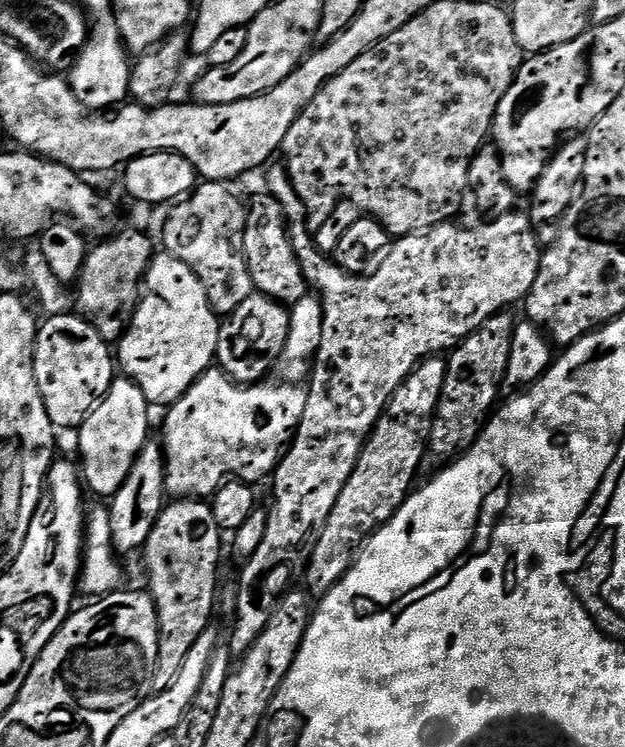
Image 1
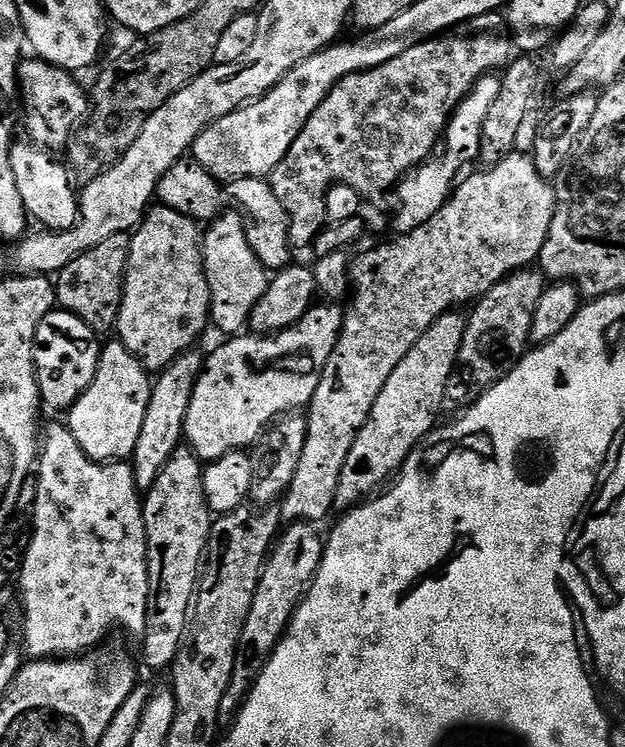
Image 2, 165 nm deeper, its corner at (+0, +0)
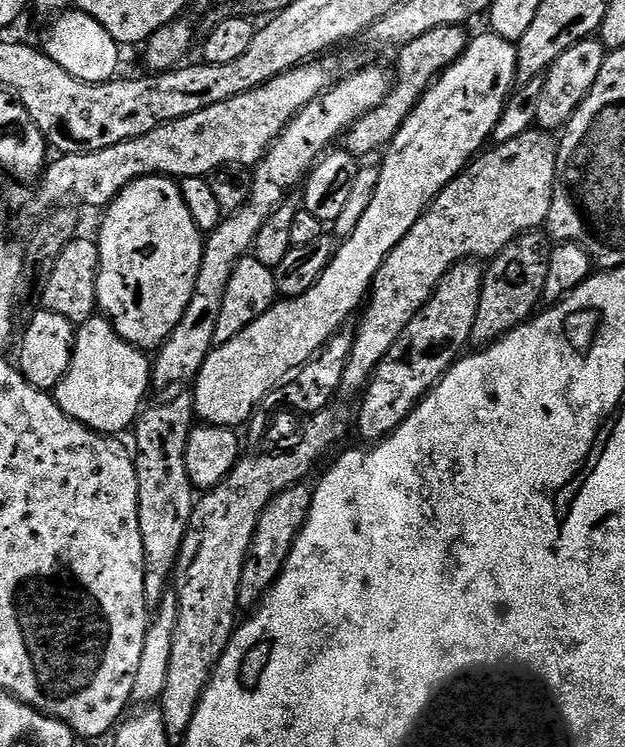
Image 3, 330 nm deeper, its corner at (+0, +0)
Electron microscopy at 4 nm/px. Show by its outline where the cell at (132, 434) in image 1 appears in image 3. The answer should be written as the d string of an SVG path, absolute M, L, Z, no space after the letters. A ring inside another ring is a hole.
M103 315L91 316L85 324L76 328L76 346L72 352L72 364L64 375L64 380L54 390L56 405L70 418L77 420L95 432L105 434L124 434L135 425L142 409L145 407L144 395L150 392L152 364L143 351L136 345L126 342L116 332L112 321Z

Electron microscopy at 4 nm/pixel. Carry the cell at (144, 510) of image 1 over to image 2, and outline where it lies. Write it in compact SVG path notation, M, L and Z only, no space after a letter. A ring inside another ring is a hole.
M189 350L172 360L168 367L155 377L150 394L150 402L146 406L146 419L142 421L142 434L138 434L138 442L130 457L132 473L136 479L136 487L147 490L158 476L162 466L174 450L181 447L184 434L184 418L193 394L193 388L200 373L204 370L205 353Z

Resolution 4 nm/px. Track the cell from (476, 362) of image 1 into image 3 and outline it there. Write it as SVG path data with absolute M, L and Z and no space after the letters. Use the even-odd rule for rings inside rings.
M543 231L523 232L517 240L512 240L495 256L489 263L492 265L487 265L472 331L473 345L487 346L496 343L500 337L513 332L541 307L548 273L549 251L550 240Z

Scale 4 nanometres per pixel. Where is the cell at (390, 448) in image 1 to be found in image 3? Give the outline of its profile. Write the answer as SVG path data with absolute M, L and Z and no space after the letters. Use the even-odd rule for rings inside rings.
M475 259L462 260L455 264L448 271L436 292L426 302L426 306L417 316L402 330L398 342L386 354L386 358L377 366L376 371L372 373L371 380L366 385L366 391L363 393L364 405L358 412L358 424L364 432L380 432L379 434L391 434L397 426L407 418L416 408L416 405L444 379L444 375L451 370L453 364L461 359L464 347L469 347L474 322L478 314L478 302L480 301L480 291L484 285L485 269L479 268Z

